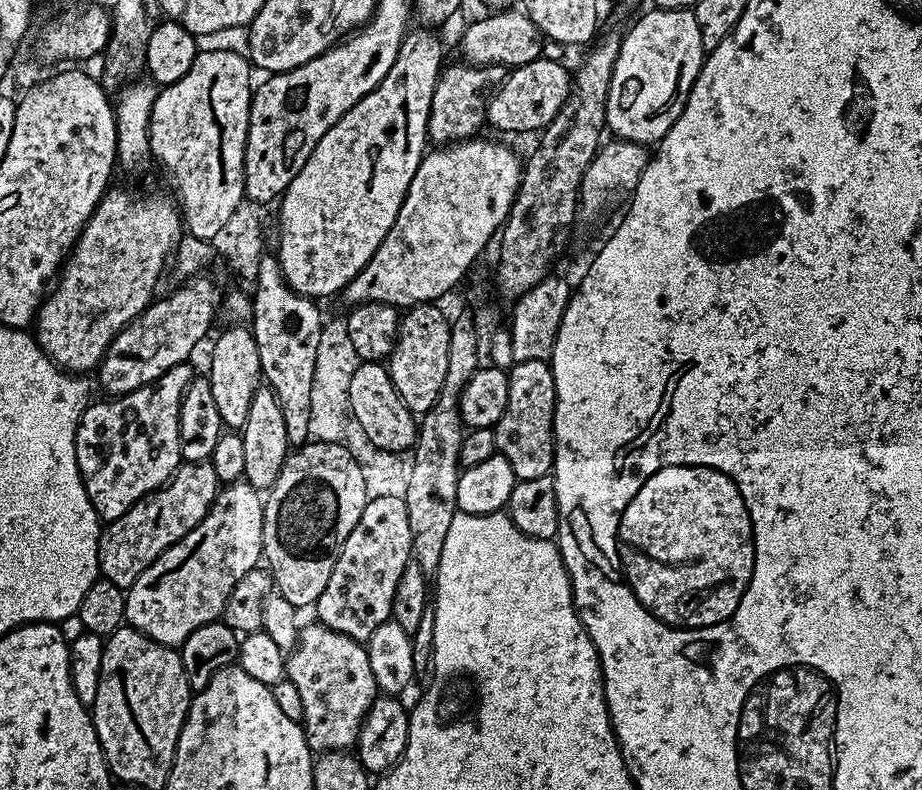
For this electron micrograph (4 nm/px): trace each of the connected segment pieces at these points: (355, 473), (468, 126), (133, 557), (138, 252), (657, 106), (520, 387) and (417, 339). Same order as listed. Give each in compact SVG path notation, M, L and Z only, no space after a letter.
M312 440L289 451L278 478L267 489L262 526L262 560L270 569L275 591L286 598L286 602L298 610L311 609L315 605L322 590L326 590L326 582L330 582L330 570L334 570L334 562L338 562L338 554L346 538L350 538L350 530L358 526L358 518L362 518L362 510L366 510L368 500L362 466L358 466L350 450L343 444Z
M449 63L441 71L434 86L428 119L428 138L436 146L458 144L461 140L473 139L479 133L476 131L482 126L485 127L486 101L490 90L499 88L509 73L509 69L503 64L459 63Z
M206 460L193 464L181 463L176 473L162 487L156 488L149 496L136 501L130 506L130 510L126 510L126 514L122 514L117 520L109 520L103 525L98 546L100 576L114 582L119 588L128 589L138 578L138 574L142 574L142 570L150 567L163 552L170 550L174 542L186 538L186 534L190 534L190 530L194 530L194 526L198 526L202 518L206 518L206 514L216 501L217 491L218 481L212 463Z
M116 186L109 187L98 202L94 214L80 231L76 245L68 253L58 273L58 279L40 305L34 321L36 341L47 356L65 372L88 374L91 368L93 371L107 354L116 335L135 316L142 315L157 295L156 287L160 284L160 275L167 264L169 267L182 239L180 209L169 200L164 196L131 196Z
M653 7L651 11L646 13L628 33L623 33L618 50L618 62L614 62L614 74L610 78L606 106L607 131L629 140L632 144L640 144L636 146L659 144L670 130L670 126L678 122L706 55L702 46L702 34L698 34L695 11L687 8L666 10L657 7Z
M548 360L513 363L508 372L508 401L502 418L495 426L498 455L510 462L517 480L542 478L552 472L554 462L554 406L556 387L554 374Z
M413 304L403 313L396 345L386 361L394 390L398 390L402 402L414 414L426 413L438 402L446 377L452 326L449 317L444 317L443 310L436 307L440 306Z

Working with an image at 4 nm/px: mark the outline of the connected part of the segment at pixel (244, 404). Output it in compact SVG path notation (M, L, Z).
M232 326L228 328L212 344L212 361L208 364L206 375L210 382L210 391L214 393L214 403L218 406L218 414L222 418L225 429L243 429L246 414L250 414L250 404L254 402L256 389L261 387L262 373L258 346L252 337L251 327Z

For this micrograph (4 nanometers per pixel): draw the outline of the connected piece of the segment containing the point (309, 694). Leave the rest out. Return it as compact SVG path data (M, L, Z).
M311 622L303 625L296 645L285 659L285 675L294 682L294 686L301 695L304 729L307 746L314 754L330 751L345 751L351 749L361 730L361 724L369 712L370 706L376 699L379 688L370 667L367 647L350 638L348 635L338 634L324 624Z

